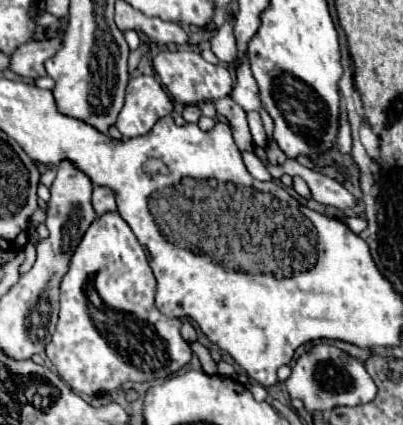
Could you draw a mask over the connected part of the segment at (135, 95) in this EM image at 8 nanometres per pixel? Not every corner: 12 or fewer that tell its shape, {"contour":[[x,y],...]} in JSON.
{"contour":[[154,76],[128,82],[116,128],[124,138],[146,134],[172,112]]}

